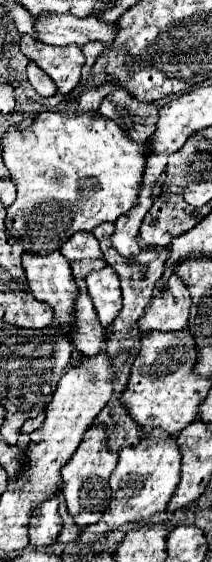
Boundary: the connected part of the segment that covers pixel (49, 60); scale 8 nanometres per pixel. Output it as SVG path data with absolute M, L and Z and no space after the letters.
M22 34L20 48L28 60L38 64L58 86L58 94L66 96L72 88L80 84L80 68L84 64L84 54L78 46L48 46Z

